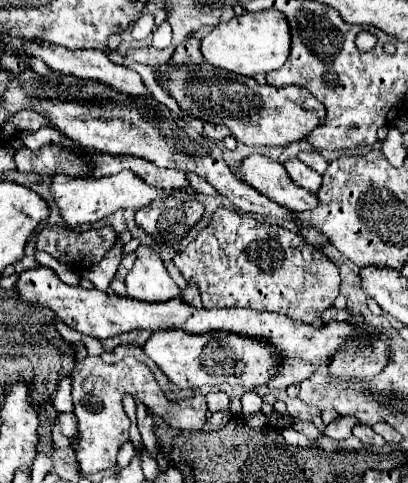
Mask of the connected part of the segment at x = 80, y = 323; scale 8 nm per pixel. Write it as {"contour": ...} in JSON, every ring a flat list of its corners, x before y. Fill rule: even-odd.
{"contour":[[38,266,20,274,16,284,20,296,40,306,48,306,64,324,78,330,80,334,104,340,132,330,184,330,190,334,204,334,204,332,232,332,238,336,250,336,260,342,274,346,278,368,274,370,272,378,266,382,268,388,288,388,290,384,300,384,302,380,310,378,316,370,328,366,330,358,342,348,344,344,362,344,368,346,372,336,364,334,358,324,350,322,328,322,320,328,314,328,304,322,296,322,288,316,276,312,256,312,252,308,192,308,182,298,168,300,164,304,144,304,142,300,132,300,118,294,108,294,102,290,84,290,80,286,64,284,54,270,46,266]]}

